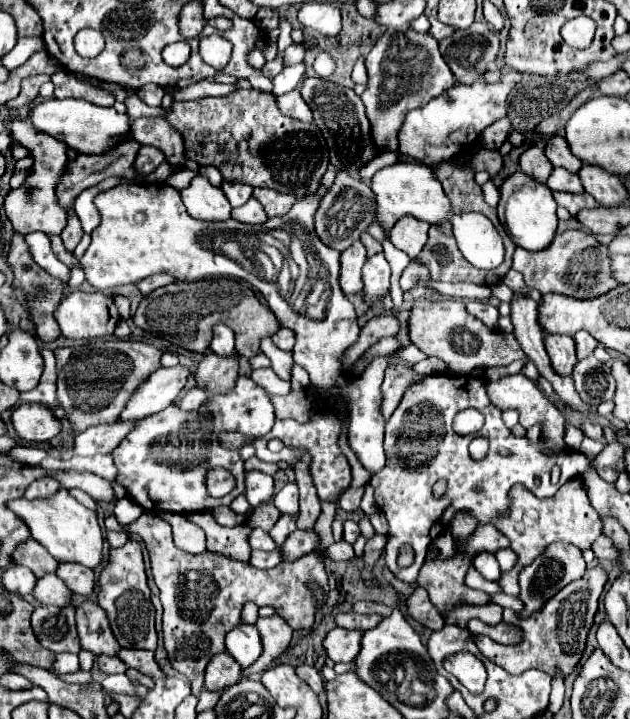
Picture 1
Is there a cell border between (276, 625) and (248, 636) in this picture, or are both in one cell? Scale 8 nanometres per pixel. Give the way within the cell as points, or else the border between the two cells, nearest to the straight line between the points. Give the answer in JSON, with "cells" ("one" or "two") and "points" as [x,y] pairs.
{"cells":"two","points":[[244,669],[250,668],[262,654],[261,637],[255,625]]}

